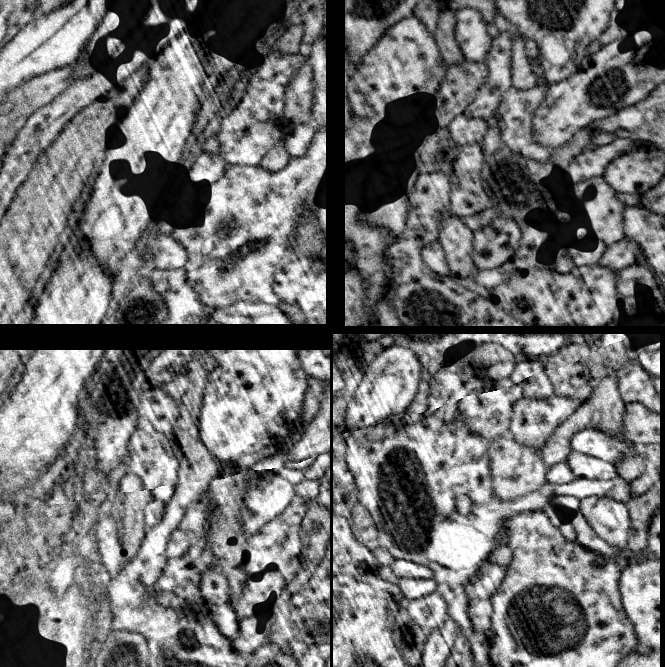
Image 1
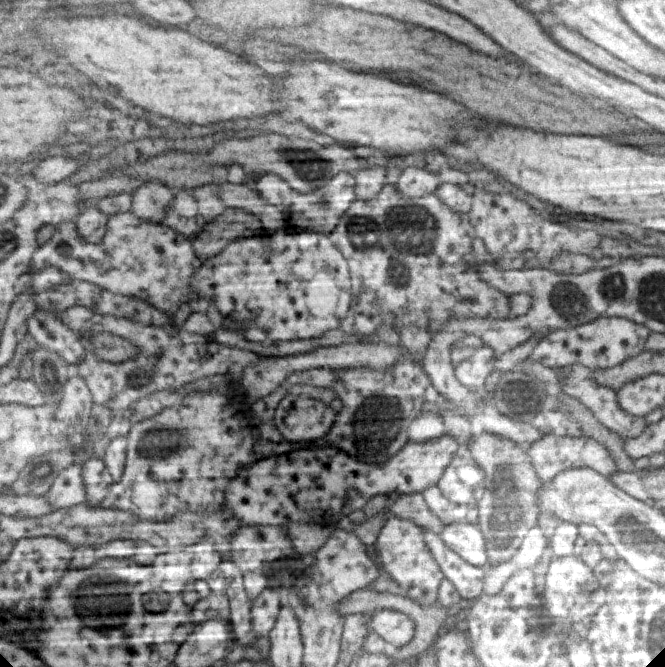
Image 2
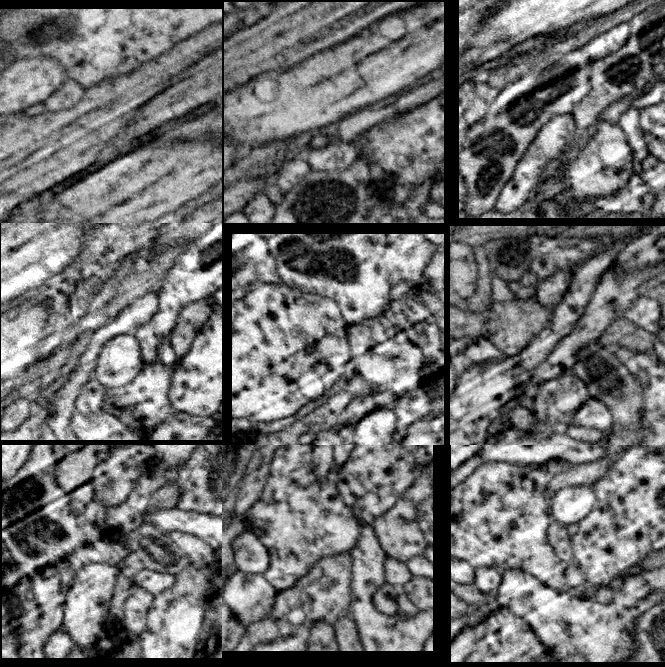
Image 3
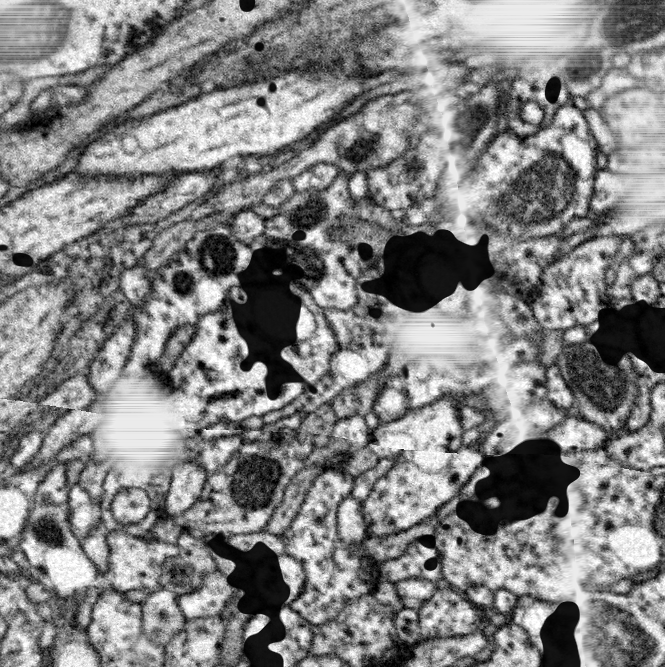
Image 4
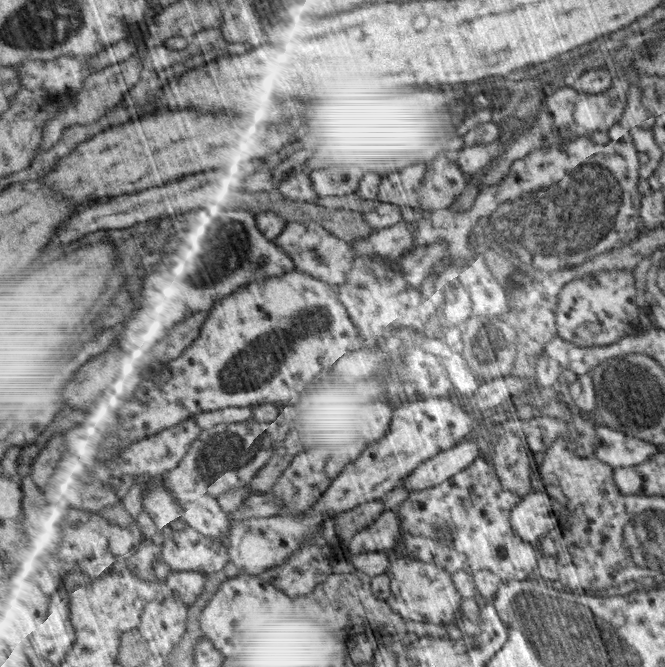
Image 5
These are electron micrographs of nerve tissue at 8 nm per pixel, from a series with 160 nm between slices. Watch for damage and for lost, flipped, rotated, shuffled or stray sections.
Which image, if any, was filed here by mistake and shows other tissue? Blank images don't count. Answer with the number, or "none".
none

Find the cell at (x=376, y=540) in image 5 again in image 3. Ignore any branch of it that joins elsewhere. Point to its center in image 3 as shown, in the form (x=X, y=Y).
(x=398, y=531)

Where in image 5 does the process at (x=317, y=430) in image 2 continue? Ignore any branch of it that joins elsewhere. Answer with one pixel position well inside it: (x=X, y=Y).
(x=374, y=422)

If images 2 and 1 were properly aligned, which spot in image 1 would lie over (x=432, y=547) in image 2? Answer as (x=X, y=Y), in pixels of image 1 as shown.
(x=560, y=288)

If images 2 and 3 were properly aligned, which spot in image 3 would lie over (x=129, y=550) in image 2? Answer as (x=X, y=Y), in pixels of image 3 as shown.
(x=323, y=614)

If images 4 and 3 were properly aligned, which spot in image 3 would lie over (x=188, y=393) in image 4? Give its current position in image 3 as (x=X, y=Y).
(x=205, y=380)

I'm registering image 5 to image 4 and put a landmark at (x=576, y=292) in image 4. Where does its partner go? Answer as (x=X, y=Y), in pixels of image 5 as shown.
(x=611, y=308)

